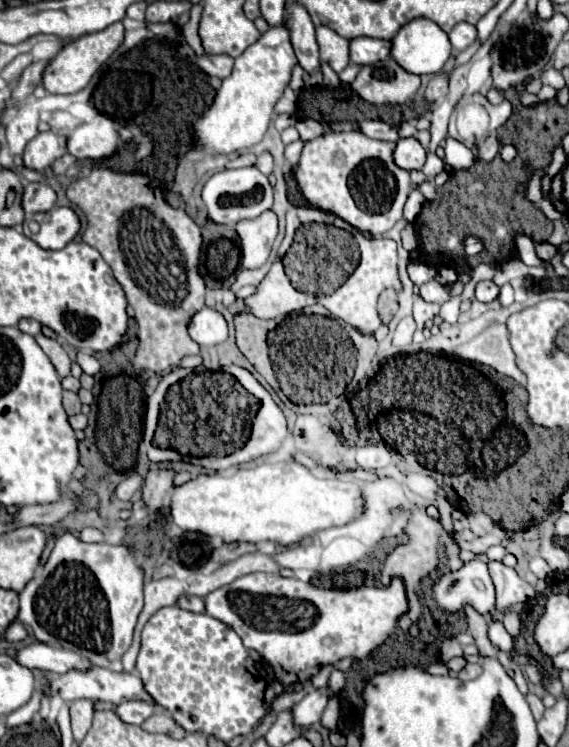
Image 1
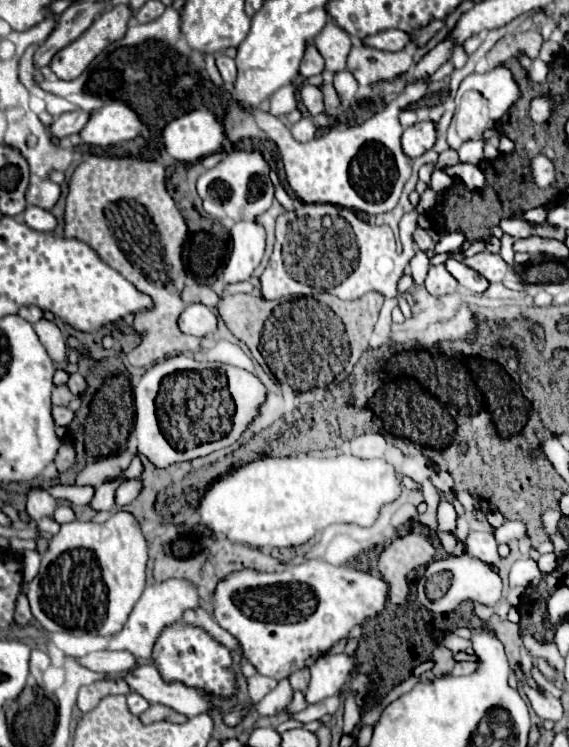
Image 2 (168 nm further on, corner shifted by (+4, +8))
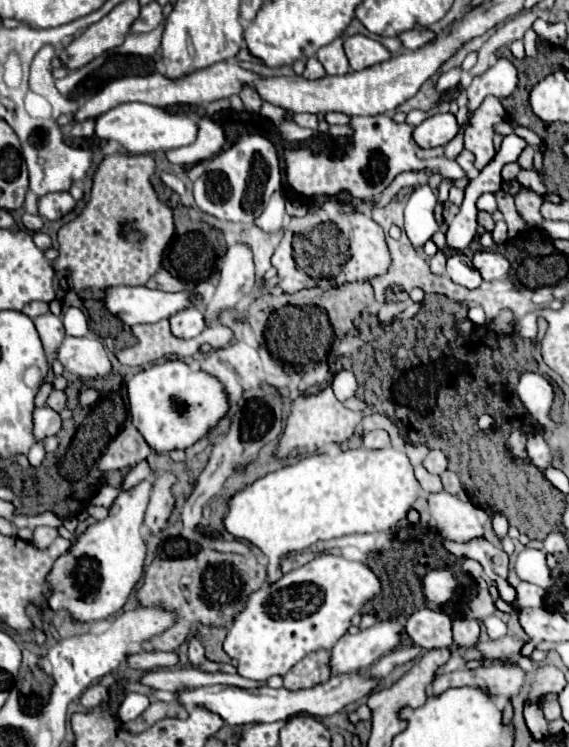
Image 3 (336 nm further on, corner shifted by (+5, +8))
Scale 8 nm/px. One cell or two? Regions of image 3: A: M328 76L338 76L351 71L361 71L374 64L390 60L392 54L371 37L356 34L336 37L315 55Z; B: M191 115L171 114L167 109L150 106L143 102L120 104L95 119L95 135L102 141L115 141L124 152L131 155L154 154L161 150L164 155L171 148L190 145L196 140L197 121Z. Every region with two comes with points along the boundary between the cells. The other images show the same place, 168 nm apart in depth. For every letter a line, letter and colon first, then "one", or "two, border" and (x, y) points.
A: two, border (344, 36), (342, 47), (350, 69)
B: one

